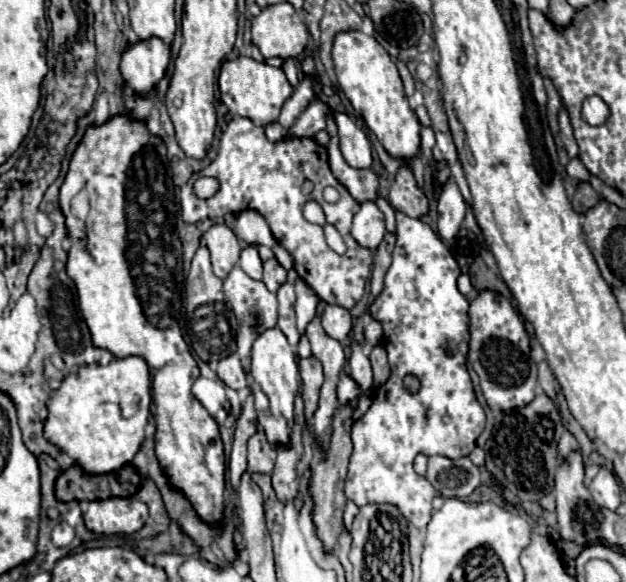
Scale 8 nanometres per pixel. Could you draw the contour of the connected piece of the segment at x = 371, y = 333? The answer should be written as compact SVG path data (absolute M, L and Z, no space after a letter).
M370 320L368 326L364 328L364 332L366 332L366 344L368 346L376 346L382 338L382 326L378 320Z

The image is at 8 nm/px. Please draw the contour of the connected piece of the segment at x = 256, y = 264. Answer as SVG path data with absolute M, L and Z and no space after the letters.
M246 246L240 252L240 268L254 280L262 280L262 260L258 256L258 248L256 246Z

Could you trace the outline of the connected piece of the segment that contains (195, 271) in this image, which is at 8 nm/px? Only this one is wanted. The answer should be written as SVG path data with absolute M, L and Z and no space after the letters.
M202 244L196 250L196 256L192 258L192 268L185 281L185 311L191 316L198 306L222 300L222 280L214 276L208 248Z

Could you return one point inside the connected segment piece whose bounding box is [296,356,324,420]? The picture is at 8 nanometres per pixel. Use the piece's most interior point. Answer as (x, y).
(310, 370)

